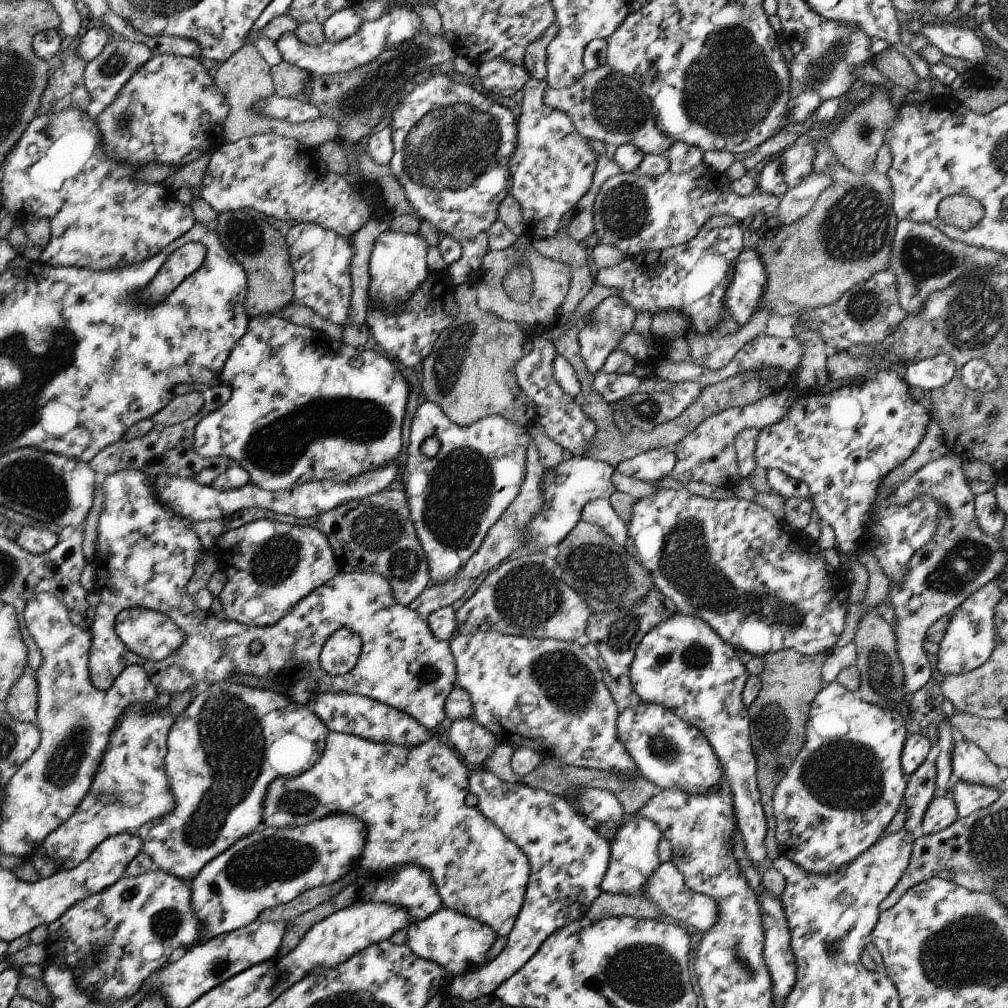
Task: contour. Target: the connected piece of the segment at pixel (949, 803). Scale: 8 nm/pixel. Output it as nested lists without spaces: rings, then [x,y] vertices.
[[[952,795],[938,796],[938,798],[934,798],[933,803],[929,806],[919,834],[924,836],[935,834],[948,828],[958,818]]]

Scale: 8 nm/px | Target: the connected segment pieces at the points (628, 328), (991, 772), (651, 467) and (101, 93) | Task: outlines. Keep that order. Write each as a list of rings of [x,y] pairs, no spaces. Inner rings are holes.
[[[616,295],[601,302],[594,309],[594,318],[590,322],[586,322],[585,325],[580,325],[580,332],[578,332],[580,355],[589,374],[596,376],[601,372],[602,366],[608,361],[610,354],[617,349],[620,338],[633,330],[635,320],[636,312],[632,306],[625,302],[624,298]]]
[[[958,736],[953,751],[953,774],[963,782],[1003,788],[998,767],[988,760],[988,756],[974,742]]]
[[[652,449],[643,455],[620,462],[618,471],[622,475],[632,476],[646,483],[654,483],[672,474],[675,460],[671,449]]]
[[[120,40],[120,42],[110,42],[100,56],[94,58],[88,64],[85,73],[86,85],[92,100],[101,102],[107,107],[114,105],[121,97],[122,90],[129,85],[142,66],[149,63],[153,58],[153,52],[145,44],[134,42],[134,40]]]

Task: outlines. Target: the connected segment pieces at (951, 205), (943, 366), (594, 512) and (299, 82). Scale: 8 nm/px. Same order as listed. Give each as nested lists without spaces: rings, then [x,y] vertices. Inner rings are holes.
[[[967,195],[947,197],[940,205],[940,220],[964,232],[974,228],[984,219],[985,209],[982,204]]]
[[[946,354],[935,355],[934,358],[923,359],[922,362],[910,364],[904,378],[910,384],[921,390],[932,391],[946,386],[957,372],[953,358]]]
[[[596,498],[591,501],[584,509],[582,520],[600,526],[609,536],[614,538],[614,542],[618,542],[619,546],[625,546],[629,541],[628,527],[622,518],[619,518],[612,510],[608,499]]]
[[[285,61],[271,68],[271,76],[275,95],[288,98],[296,98],[312,78],[309,71]]]

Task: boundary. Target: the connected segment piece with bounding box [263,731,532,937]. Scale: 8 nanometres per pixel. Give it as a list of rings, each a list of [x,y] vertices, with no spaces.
[[[330,731],[325,752],[313,769],[298,777],[277,778],[273,782],[266,797],[263,824],[286,829],[309,825],[332,814],[354,814],[356,820],[360,818],[366,826],[366,845],[360,868],[385,872],[395,865],[418,862],[418,866],[424,866],[433,875],[445,908],[485,923],[497,936],[509,937],[524,908],[532,869],[525,852],[500,827],[485,818],[476,807],[466,806],[468,780],[470,772],[464,762],[437,737],[407,750],[406,746],[370,742],[352,734]]]

